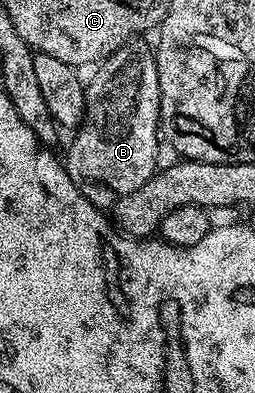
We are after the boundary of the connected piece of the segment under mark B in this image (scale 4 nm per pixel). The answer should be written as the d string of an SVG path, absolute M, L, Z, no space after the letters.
M130 42L117 48L108 60L96 65L93 77L88 78L85 87L85 116L80 127L72 133L73 141L63 154L67 174L77 185L102 184L114 192L114 197L131 195L143 182L147 182L158 171L157 140L159 144L159 121L161 119L161 91L157 61L152 47Z

